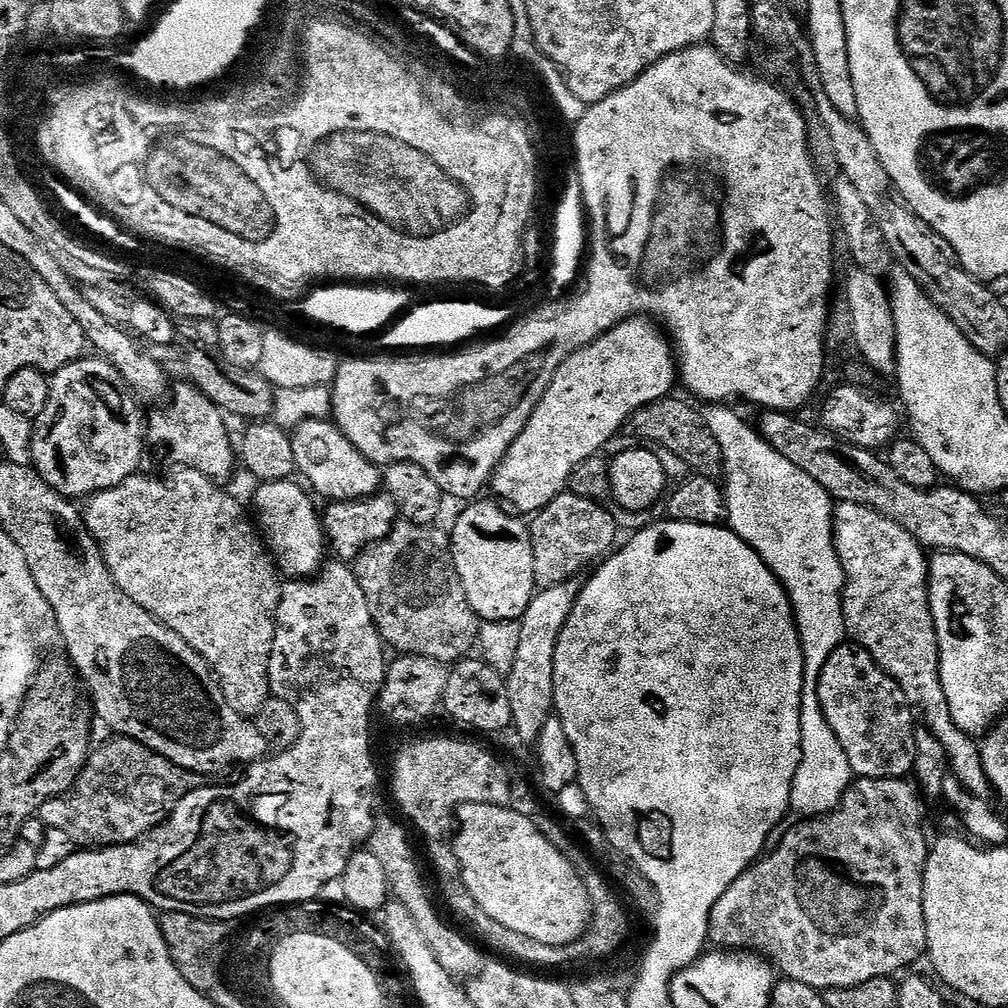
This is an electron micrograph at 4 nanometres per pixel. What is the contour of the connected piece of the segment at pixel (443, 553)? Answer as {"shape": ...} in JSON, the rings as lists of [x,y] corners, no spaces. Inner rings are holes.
{"shape":[[[400,518],[397,519],[394,530],[390,530],[390,534],[382,542],[373,544],[359,560],[355,561],[354,571],[358,578],[358,586],[362,586],[362,594],[366,594],[366,602],[370,606],[370,614],[374,626],[378,630],[380,639],[384,641],[389,649],[393,648],[393,653],[403,654],[405,656],[425,656],[431,660],[436,660],[439,664],[445,666],[455,665],[457,662],[465,659],[469,655],[471,648],[477,647],[480,638],[480,625],[482,623],[475,610],[470,606],[470,602],[466,598],[466,590],[462,586],[462,582],[456,573],[456,567],[452,561],[452,538],[447,531],[444,532],[440,526],[430,524],[415,524],[409,520]]]}

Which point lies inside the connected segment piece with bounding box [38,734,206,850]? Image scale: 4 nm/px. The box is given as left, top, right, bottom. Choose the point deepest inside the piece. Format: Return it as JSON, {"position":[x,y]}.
{"position":[125,790]}

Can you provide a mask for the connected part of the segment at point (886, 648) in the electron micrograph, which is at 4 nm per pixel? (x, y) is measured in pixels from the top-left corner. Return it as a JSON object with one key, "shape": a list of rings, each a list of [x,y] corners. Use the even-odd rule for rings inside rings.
{"shape":[[[839,501],[832,509],[832,541],[836,544],[836,553],[840,559],[840,565],[844,571],[844,626],[847,635],[851,637],[855,643],[859,644],[861,648],[865,648],[869,654],[874,658],[876,665],[881,668],[886,674],[890,674],[898,682],[900,689],[906,694],[908,703],[912,705],[913,709],[922,717],[924,715],[923,723],[926,728],[935,735],[940,742],[942,742],[946,751],[948,751],[948,763],[950,765],[951,773],[960,779],[959,785],[966,789],[971,795],[977,798],[987,797],[987,792],[990,792],[990,781],[987,773],[984,772],[982,758],[980,757],[980,744],[977,743],[973,737],[969,736],[967,732],[958,727],[952,717],[950,706],[946,702],[946,694],[942,690],[942,682],[940,681],[940,651],[938,650],[938,638],[936,637],[936,627],[932,621],[932,611],[928,605],[928,561],[929,557],[926,555],[925,549],[920,543],[913,538],[898,522],[891,520],[881,512],[875,512],[872,508],[868,508],[865,504],[855,504],[854,502]]]}

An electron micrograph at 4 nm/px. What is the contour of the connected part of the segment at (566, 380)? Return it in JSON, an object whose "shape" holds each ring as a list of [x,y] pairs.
{"shape":[[[640,314],[623,320],[562,362],[534,414],[530,414],[522,434],[518,434],[491,478],[491,491],[496,491],[505,505],[513,504],[508,506],[520,514],[535,514],[545,508],[555,496],[568,488],[568,479],[574,469],[586,462],[586,458],[597,455],[599,448],[606,447],[612,436],[619,434],[620,427],[631,421],[633,414],[671,393],[668,391],[678,384],[678,360],[669,337],[651,323],[655,324]]]}

